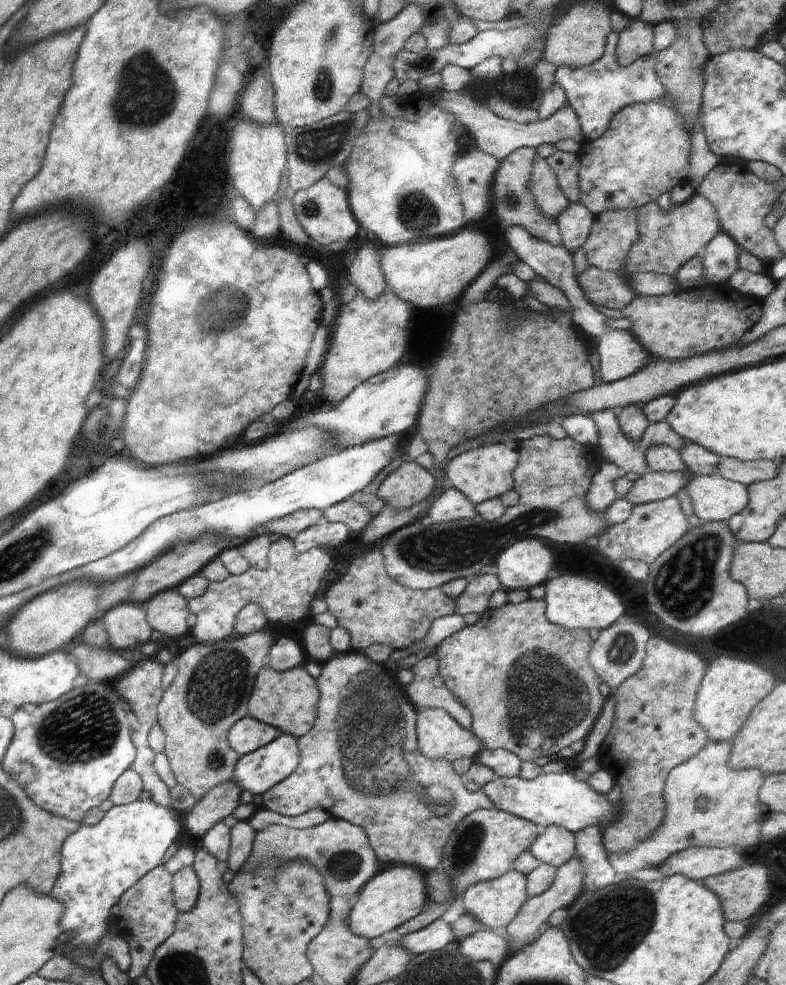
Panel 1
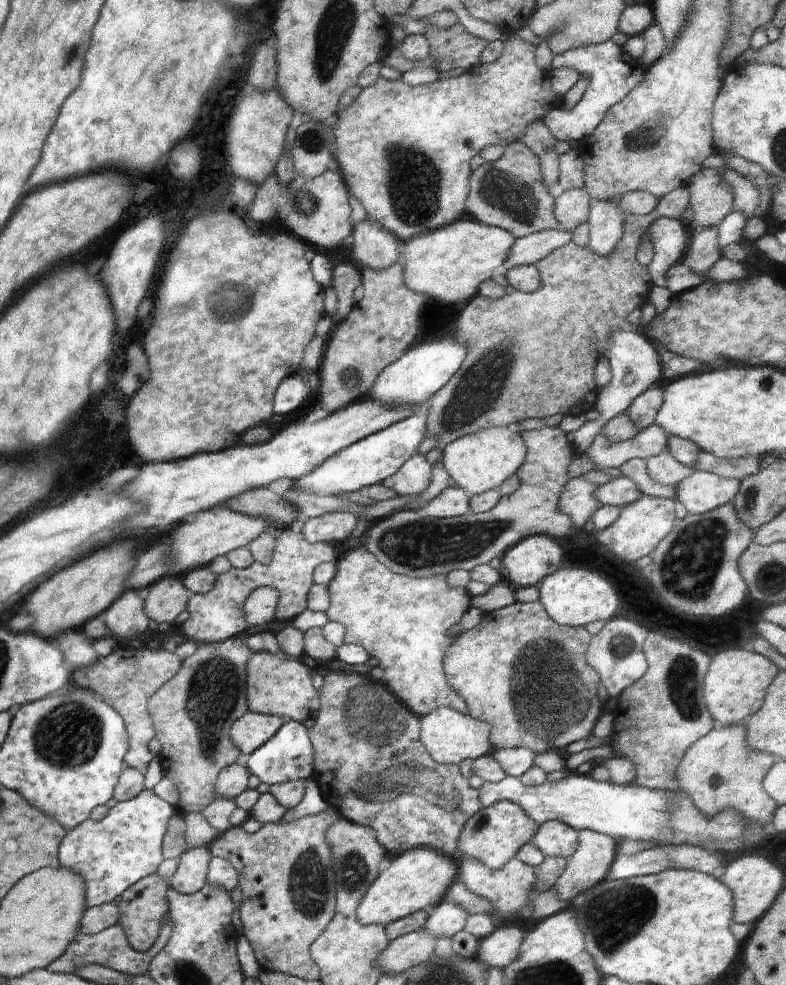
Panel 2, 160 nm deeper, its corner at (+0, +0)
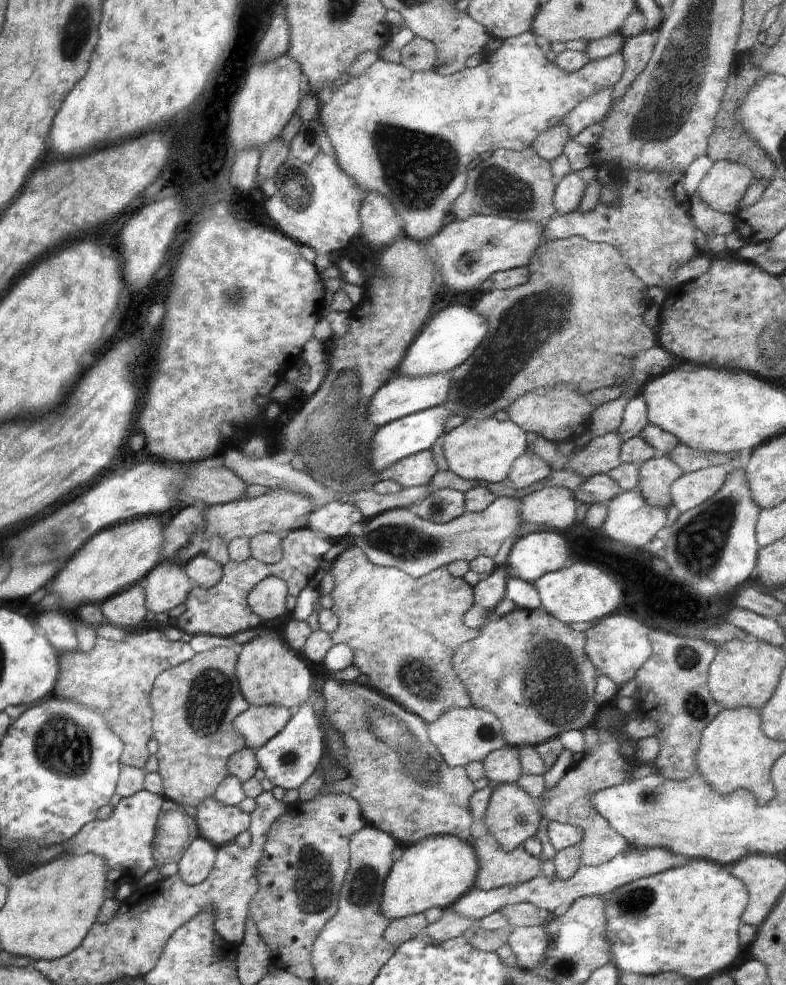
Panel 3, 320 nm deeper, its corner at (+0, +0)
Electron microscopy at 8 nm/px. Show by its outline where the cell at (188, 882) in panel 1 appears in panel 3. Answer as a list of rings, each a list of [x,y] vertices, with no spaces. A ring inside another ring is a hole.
[[[197,837],[177,863],[178,874],[189,885],[195,885],[206,880],[215,865],[217,849],[205,838]]]

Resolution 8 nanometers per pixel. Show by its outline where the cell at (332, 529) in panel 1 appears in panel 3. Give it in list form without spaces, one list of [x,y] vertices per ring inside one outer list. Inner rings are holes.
[[[330,501],[313,510],[306,527],[322,533],[332,543],[350,534],[350,527],[364,520],[363,514],[349,502]]]

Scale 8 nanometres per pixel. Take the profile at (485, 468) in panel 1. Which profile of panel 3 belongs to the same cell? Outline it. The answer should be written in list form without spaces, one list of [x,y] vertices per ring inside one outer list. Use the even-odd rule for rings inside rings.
[[[466,419],[444,436],[442,445],[448,471],[465,479],[500,482],[508,478],[514,460],[526,452],[526,432],[510,419]]]

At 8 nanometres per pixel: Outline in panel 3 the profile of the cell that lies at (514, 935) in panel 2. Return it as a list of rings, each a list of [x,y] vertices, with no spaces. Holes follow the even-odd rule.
[[[544,926],[515,927],[506,943],[513,948],[517,965],[523,969],[540,967],[549,951],[549,936]]]

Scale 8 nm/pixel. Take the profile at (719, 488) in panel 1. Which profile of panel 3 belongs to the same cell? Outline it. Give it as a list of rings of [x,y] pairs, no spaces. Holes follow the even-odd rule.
[[[716,465],[684,473],[672,483],[671,496],[673,505],[680,513],[698,507],[700,503],[712,498],[726,482],[727,468]]]

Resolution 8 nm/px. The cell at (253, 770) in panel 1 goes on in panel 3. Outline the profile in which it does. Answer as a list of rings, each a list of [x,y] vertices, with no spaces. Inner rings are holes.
[[[301,704],[298,712],[278,735],[255,749],[259,767],[264,770],[265,778],[268,778],[274,787],[283,788],[285,791],[299,789],[314,774],[324,758],[327,743],[311,705]]]

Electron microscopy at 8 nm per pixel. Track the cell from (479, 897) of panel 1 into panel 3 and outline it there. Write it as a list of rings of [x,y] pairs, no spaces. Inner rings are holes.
[[[490,832],[472,844],[480,860],[477,885],[482,890],[520,884],[544,872],[544,860],[541,857],[532,856],[522,845],[507,851]]]

